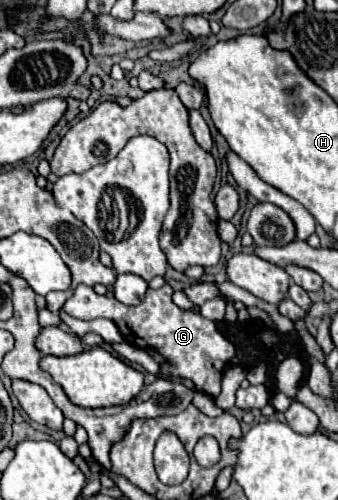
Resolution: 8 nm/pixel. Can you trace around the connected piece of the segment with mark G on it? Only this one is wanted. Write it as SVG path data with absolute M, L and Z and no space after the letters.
M166 283L160 289L148 289L146 299L140 305L128 307L114 297L98 295L88 285L78 285L72 293L72 297L64 303L64 311L76 319L110 319L120 329L124 341L138 349L156 349L166 361L160 363L160 375L162 379L182 377L190 379L194 383L194 389L200 393L210 395L212 399L220 393L220 381L222 373L226 369L226 363L234 357L234 345L216 329L216 323L202 317L196 311L184 311L174 305L172 301L174 289Z

